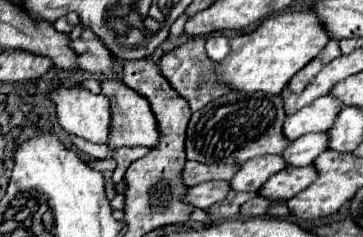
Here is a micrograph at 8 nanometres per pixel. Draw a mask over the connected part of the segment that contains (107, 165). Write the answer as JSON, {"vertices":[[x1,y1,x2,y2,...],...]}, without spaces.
{"vertices":[[110,158,108,160,92,160,92,166,104,174,106,186,108,186,108,182,112,180,112,172,114,172,114,160,110,160]]}

